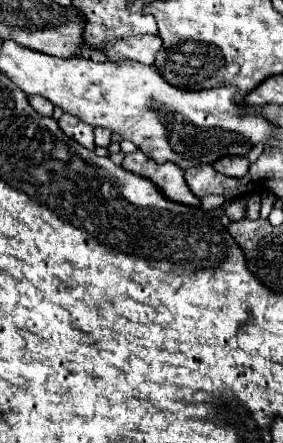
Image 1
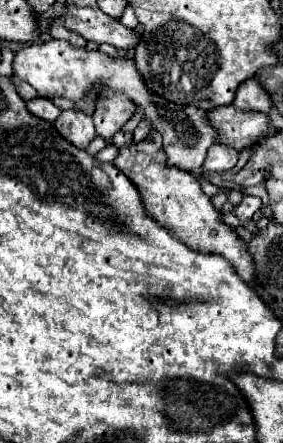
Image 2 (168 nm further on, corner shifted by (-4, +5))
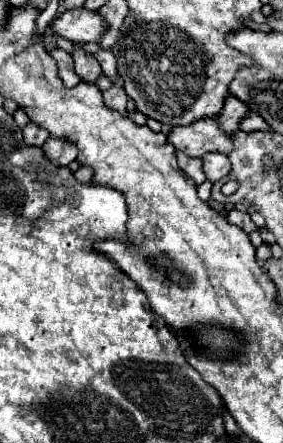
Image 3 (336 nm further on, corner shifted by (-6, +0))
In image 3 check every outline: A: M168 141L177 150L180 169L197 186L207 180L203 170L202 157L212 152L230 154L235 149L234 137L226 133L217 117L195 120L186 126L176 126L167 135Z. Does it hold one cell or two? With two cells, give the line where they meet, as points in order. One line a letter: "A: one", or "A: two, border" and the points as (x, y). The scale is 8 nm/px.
A: two, border (177, 151), (180, 150), (189, 156), (201, 158)

